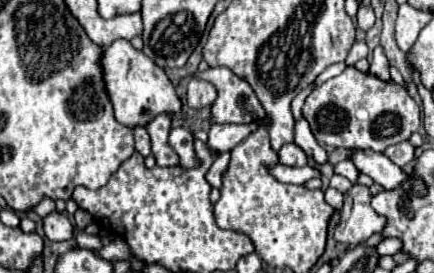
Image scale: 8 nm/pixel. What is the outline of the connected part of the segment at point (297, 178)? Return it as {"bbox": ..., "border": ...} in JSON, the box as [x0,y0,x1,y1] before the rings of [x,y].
{"bbox":[274,164,320,184],"border":[[[278,164],[274,168],[274,178],[280,180],[280,182],[290,182],[290,184],[304,184],[308,182],[310,178],[320,178],[320,168],[316,164],[306,164],[302,168],[298,166],[284,166],[284,164]]]}

